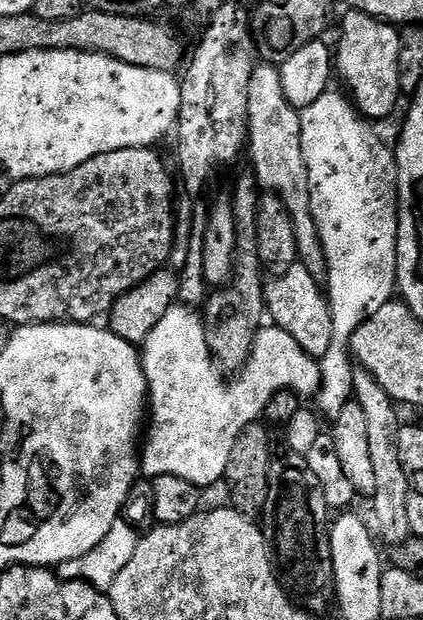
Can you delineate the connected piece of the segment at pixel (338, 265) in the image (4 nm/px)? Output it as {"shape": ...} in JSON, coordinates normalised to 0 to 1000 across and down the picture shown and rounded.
{"shape":[[[773,148],[745,161],[726,176],[709,179],[712,231],[716,232],[716,265],[726,271],[735,342],[754,387],[768,408],[773,437],[773,479],[783,503],[785,545],[773,573],[754,581],[757,626],[745,637],[752,666],[775,679],[801,674],[811,656],[832,647],[837,629],[839,587],[825,566],[830,542],[905,490],[931,485],[943,461],[939,426],[943,421],[943,340],[931,308],[910,295],[901,268],[882,250],[882,235],[868,218],[853,211],[856,192],[827,163],[809,152]]]}

